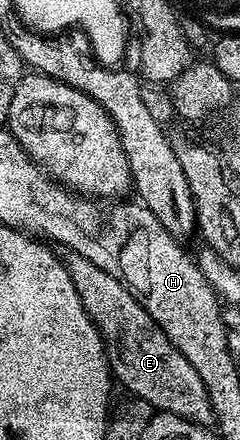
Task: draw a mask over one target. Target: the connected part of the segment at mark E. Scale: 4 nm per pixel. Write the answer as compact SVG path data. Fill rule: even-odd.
M67 250L62 259L73 280L73 288L77 288L77 296L81 296L85 312L103 338L114 381L118 385L120 382L131 393L128 395L140 402L148 402L152 411L181 416L190 422L210 423L213 415L209 392L201 376L197 376L197 368L173 348L169 336L165 336L149 312L137 304L129 288L125 288L123 282L113 280L109 272L101 272L97 264L89 264L89 260L77 252Z

